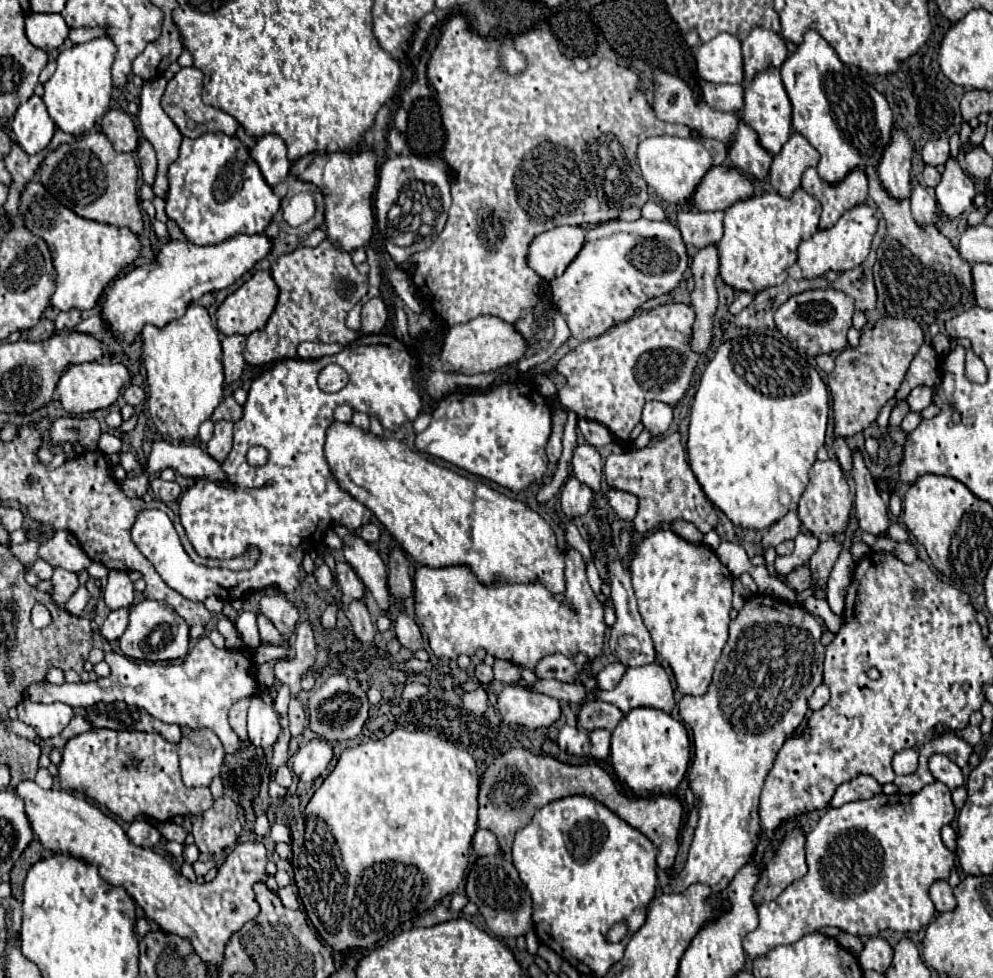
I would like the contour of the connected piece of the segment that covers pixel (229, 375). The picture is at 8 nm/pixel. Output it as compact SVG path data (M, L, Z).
M229 335L221 341L223 345L223 367L225 367L225 385L237 381L245 367L245 335Z

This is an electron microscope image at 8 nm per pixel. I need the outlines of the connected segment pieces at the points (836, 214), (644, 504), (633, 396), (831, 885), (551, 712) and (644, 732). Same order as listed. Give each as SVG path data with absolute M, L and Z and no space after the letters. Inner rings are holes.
M811 167L805 171L801 187L809 195L813 195L823 207L819 229L833 227L845 211L861 203L867 203L867 197L869 197L867 195L867 175L861 169L855 169L853 173L849 173L841 183L829 185L821 181L817 171Z
M671 433L643 449L609 455L605 461L605 479L609 487L627 491L639 499L639 509L633 519L633 527L639 533L647 533L659 527L659 523L671 523L677 517L695 523L701 533L707 533L717 525L717 513L687 465L679 433Z
M665 303L643 311L607 333L607 363L601 337L583 341L577 351L570 350L555 365L555 371L567 379L565 389L555 389L561 405L605 425L617 439L627 441L647 401L675 405L685 395L699 361L699 353L691 351L693 323L695 311L685 303Z
M941 781L923 787L915 795L879 793L871 799L859 799L837 809L827 809L817 827L807 835L807 875L793 881L777 899L757 907L759 927L745 935L743 949L749 957L757 959L773 947L795 943L803 935L821 927L839 927L857 937L873 937L883 929L901 933L923 929L935 917L929 887L935 879L947 879L951 865L955 865L955 853L951 853L941 841L941 827L951 823L953 817L955 805L951 801L951 791Z
M505 685L497 695L497 709L505 723L523 725L527 729L541 729L553 725L561 707L559 701L517 685Z
M637 707L629 711L611 737L611 765L619 781L623 781L635 795L651 795L651 793L671 793L677 789L681 779L685 777L689 763L689 737L685 727L673 719L671 715L651 709Z

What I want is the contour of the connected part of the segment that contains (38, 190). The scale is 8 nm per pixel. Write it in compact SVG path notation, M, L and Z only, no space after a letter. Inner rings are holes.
M39 181L27 183L21 191L19 213L23 217L23 225L33 235L45 239L51 249L57 273L51 305L59 311L69 311L71 307L81 311L93 309L107 283L113 281L121 269L133 263L141 251L139 239L127 227L119 229L99 221L81 219L75 211L69 211L65 205L57 203L57 199L53 199L53 195L49 195Z

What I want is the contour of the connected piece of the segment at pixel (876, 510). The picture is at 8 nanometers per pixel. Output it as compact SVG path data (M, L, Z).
M853 451L851 457L853 457L851 475L855 479L855 489L857 489L855 513L859 517L859 527L869 533L885 535L887 527L889 527L889 513L887 513L883 499L877 493L873 475L865 461L865 453Z

